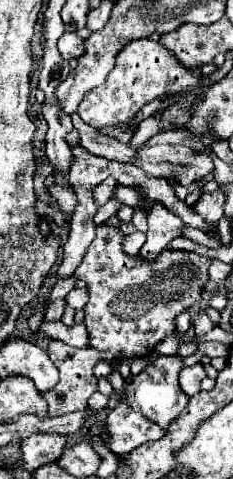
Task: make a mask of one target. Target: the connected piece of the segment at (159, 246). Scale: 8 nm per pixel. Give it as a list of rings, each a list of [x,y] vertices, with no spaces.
[[[153,203],[147,223],[147,241],[139,253],[139,257],[145,261],[155,261],[155,257],[159,257],[159,253],[165,251],[173,239],[183,237],[183,229],[187,227],[187,223],[181,217],[173,215],[159,203]]]

